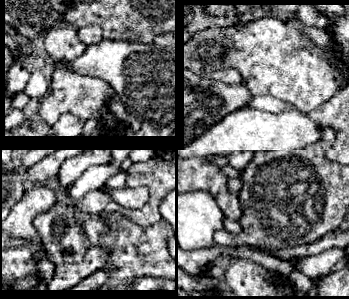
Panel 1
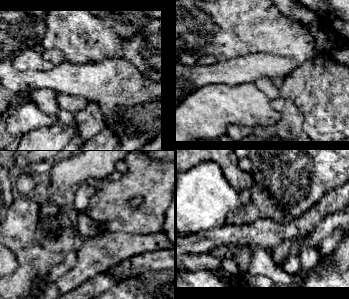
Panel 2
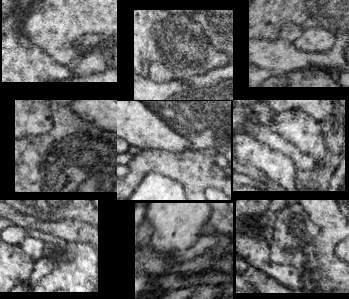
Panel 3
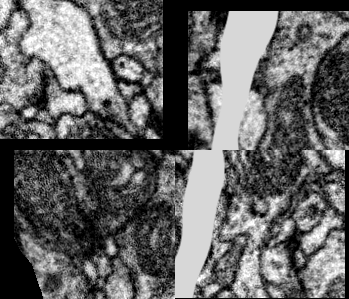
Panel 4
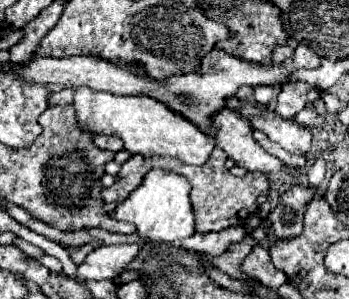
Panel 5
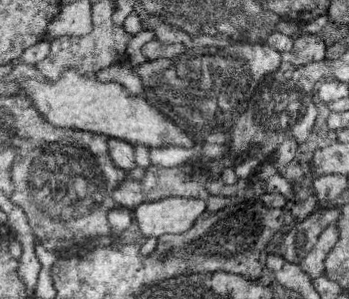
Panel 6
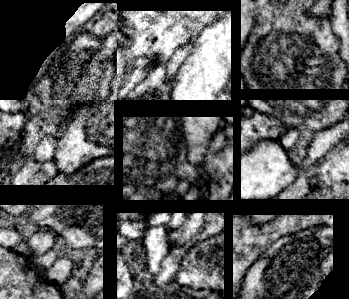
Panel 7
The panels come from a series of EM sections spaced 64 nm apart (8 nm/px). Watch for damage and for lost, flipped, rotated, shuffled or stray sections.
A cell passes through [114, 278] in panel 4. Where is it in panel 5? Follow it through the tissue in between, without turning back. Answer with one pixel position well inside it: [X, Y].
[303, 58]

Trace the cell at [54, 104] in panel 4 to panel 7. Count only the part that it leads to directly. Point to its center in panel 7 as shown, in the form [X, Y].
[181, 54]

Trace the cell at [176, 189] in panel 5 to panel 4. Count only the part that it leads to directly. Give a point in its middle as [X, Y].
[250, 118]

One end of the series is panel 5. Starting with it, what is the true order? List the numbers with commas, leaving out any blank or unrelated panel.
5, 2, 3, 1, 7, 6, 4

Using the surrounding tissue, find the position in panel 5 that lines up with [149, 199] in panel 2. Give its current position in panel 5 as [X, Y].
[205, 195]

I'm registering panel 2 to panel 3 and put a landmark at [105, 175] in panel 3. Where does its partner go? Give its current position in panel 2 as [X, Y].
[266, 175]

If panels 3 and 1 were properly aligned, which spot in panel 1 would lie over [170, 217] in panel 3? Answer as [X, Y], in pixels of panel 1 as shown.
[201, 225]

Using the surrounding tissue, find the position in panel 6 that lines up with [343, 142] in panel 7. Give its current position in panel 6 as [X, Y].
[85, 256]

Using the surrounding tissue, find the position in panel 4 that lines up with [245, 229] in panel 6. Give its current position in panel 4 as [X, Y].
[275, 168]

